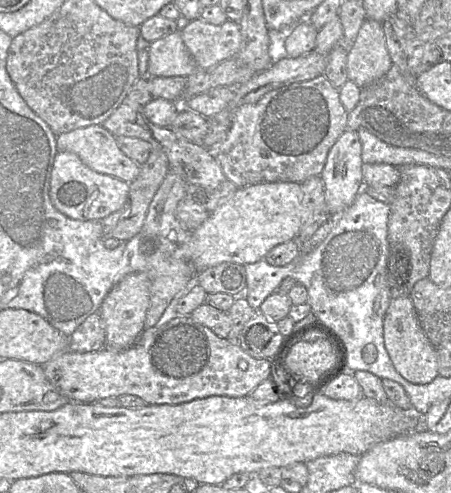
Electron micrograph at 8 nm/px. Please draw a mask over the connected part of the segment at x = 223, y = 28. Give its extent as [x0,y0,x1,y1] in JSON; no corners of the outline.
[181,18,242,69]

